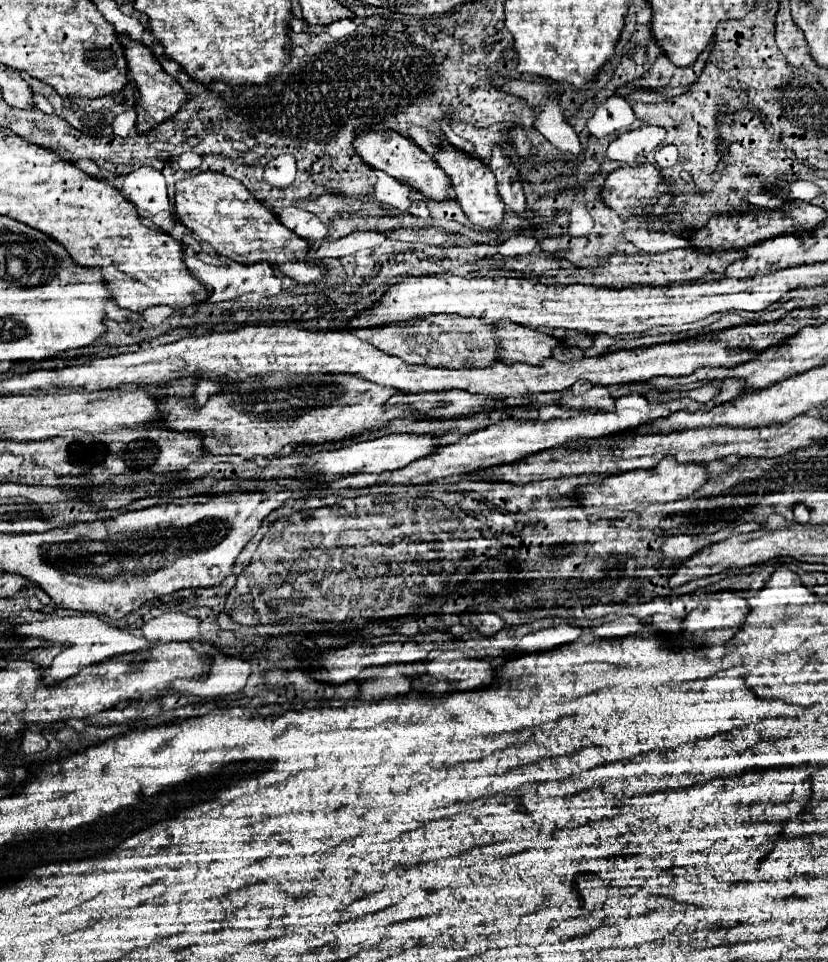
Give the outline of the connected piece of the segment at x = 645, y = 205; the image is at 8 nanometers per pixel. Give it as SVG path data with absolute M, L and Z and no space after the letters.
M643 163L635 167L619 167L611 171L605 179L599 197L607 207L615 209L625 219L631 217L633 211L653 211L655 215L663 215L663 211L671 207L671 199L673 199L673 195L669 193L669 185L663 183L659 169L651 163Z

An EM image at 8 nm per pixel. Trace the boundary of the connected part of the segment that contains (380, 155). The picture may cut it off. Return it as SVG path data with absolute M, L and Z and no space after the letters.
M361 131L353 139L353 147L355 147L357 155L369 167L383 171L389 177L395 177L397 181L409 185L411 189L425 193L433 201L445 201L445 199L449 199L449 195L447 195L449 177L445 175L445 171L441 167L437 167L437 163L433 161L433 157L429 157L411 139L399 135L397 131Z

